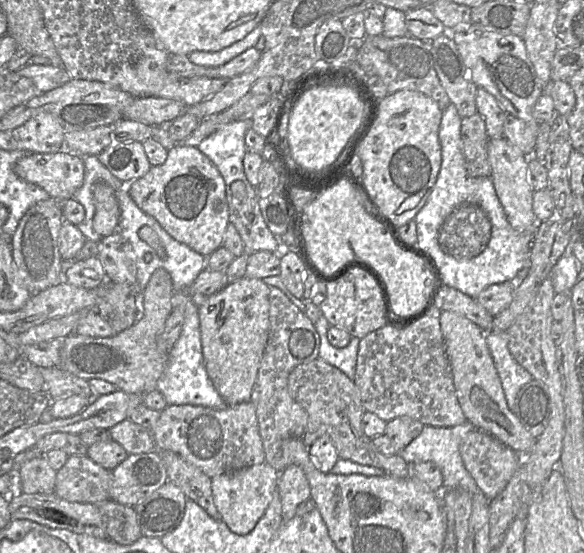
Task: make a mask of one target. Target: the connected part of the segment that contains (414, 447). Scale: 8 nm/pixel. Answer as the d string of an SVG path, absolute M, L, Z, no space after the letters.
M468 421L454 427L424 425L421 433L398 453L407 463L410 464L411 467L412 464L417 462L433 462L442 472L444 487L461 489L472 496L481 491L464 466L459 446L463 437L474 429L476 429L475 426Z

